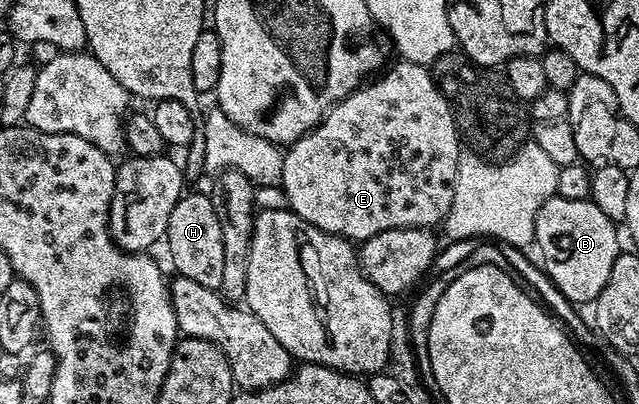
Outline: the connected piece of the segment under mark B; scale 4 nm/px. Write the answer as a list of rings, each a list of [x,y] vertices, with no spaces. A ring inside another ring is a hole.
[[[554,195],[537,211],[533,245],[534,248],[539,248],[539,253],[543,256],[541,268],[560,289],[565,299],[574,306],[590,306],[601,295],[605,283],[609,283],[609,271],[613,271],[613,263],[621,252],[619,233],[615,229],[618,229],[616,222],[611,221],[609,215],[603,214],[601,207],[597,207],[589,199],[582,201]]]

